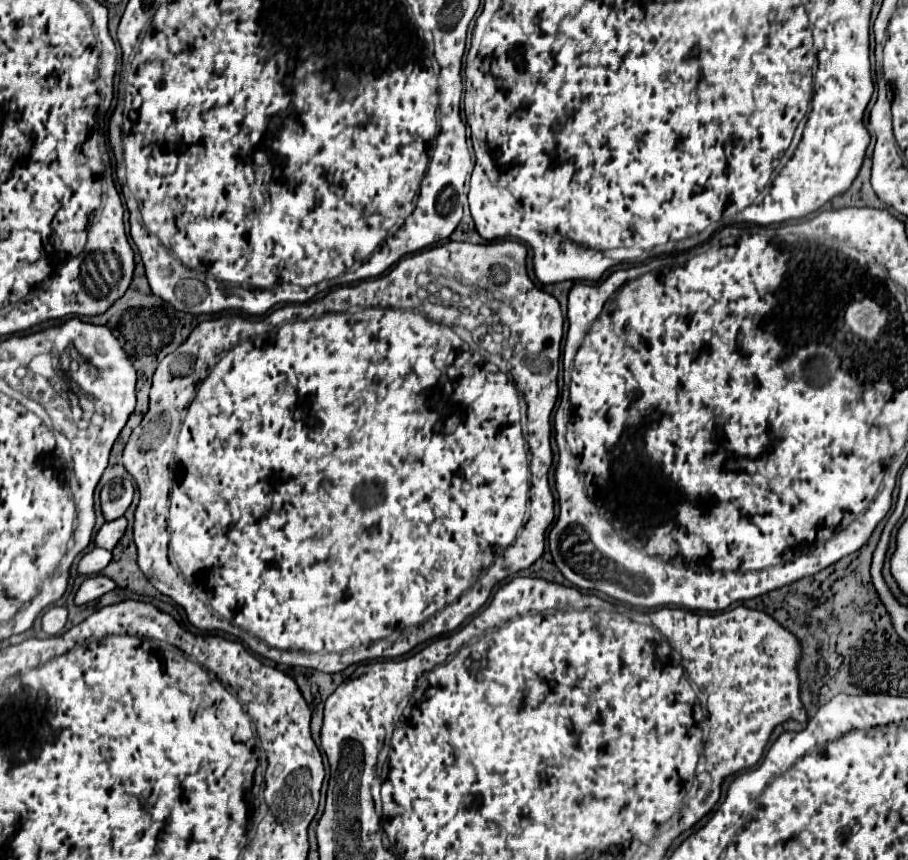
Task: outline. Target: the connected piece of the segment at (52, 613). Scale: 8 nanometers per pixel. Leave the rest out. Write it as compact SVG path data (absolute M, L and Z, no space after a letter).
M52 607L52 609L48 609L44 613L44 617L42 617L42 629L44 629L44 633L48 633L48 635L60 633L64 629L64 625L66 625L66 617L68 617L68 611L64 607Z

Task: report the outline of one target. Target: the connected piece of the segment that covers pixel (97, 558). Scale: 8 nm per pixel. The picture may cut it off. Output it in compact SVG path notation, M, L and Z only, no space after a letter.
M96 547L94 551L90 551L88 555L82 557L82 561L80 561L80 565L78 565L78 573L82 573L82 575L102 573L102 571L108 567L110 561L112 561L112 553L108 553L106 549Z

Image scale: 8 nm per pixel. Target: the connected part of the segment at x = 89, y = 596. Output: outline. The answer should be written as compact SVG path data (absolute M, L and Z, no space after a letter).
M96 575L96 577L86 579L86 581L80 585L80 589L78 589L74 601L76 601L76 605L82 605L82 603L88 603L88 601L94 601L94 599L102 597L104 593L108 593L108 591L112 591L112 589L116 589L116 583L114 583L110 577L106 577L106 575Z

